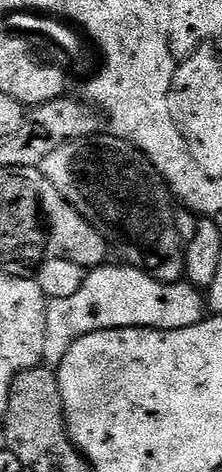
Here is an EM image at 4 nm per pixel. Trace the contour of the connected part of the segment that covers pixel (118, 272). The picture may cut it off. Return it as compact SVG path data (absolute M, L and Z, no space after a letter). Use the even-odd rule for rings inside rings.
M105 264L89 269L82 288L74 296L51 299L46 308L46 344L42 344L43 365L59 367L66 352L82 336L103 330L150 328L181 330L206 317L206 298L191 282L159 282L135 266Z

